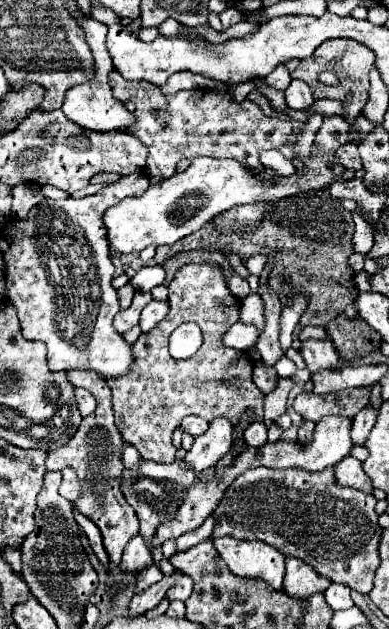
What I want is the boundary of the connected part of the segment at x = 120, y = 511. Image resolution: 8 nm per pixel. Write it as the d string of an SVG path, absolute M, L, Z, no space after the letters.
M70 370L66 372L72 386L86 388L96 398L96 412L94 420L82 420L76 434L62 446L52 452L48 452L46 470L62 470L64 466L74 468L78 474L78 480L82 484L82 492L78 500L74 502L74 510L88 516L102 532L104 548L112 560L112 566L118 566L118 560L122 558L124 546L138 534L138 516L134 516L134 510L122 496L122 450L124 450L124 438L120 436L118 428L114 426L114 414L112 414L112 392L108 384L94 376L90 370Z

